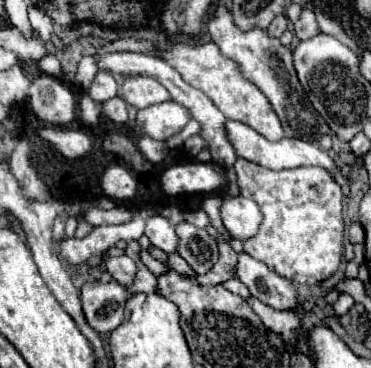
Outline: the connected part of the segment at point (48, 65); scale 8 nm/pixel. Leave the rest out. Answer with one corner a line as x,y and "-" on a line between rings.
49,53
49,55
45,55
43,59
39,59
39,67
41,67
41,71
43,71
43,73
53,75
53,77
55,77
55,75
57,75
57,77
61,77
61,73
63,73
63,71
61,71
59,61
57,61
57,59
55,59
55,55
51,55
51,53

